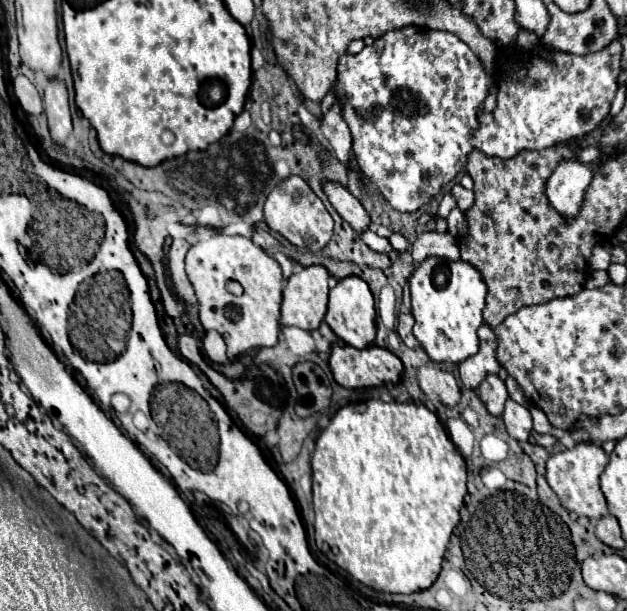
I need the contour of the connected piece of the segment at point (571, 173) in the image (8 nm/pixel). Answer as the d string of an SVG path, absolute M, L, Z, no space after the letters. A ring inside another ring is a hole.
M564 159L546 181L546 197L566 221L572 221L582 209L584 193L590 181L592 167L588 163Z

